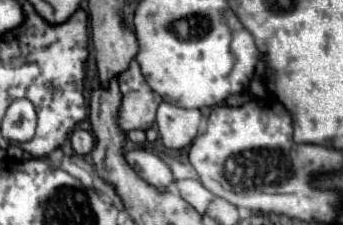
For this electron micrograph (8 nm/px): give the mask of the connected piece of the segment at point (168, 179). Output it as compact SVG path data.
M133 149L133 151L125 153L125 159L131 165L131 169L135 169L139 173L141 179L155 185L157 189L167 189L167 185L173 183L173 175L171 175L171 169L167 167L167 163L163 159L159 159L157 155L153 155L151 151Z

